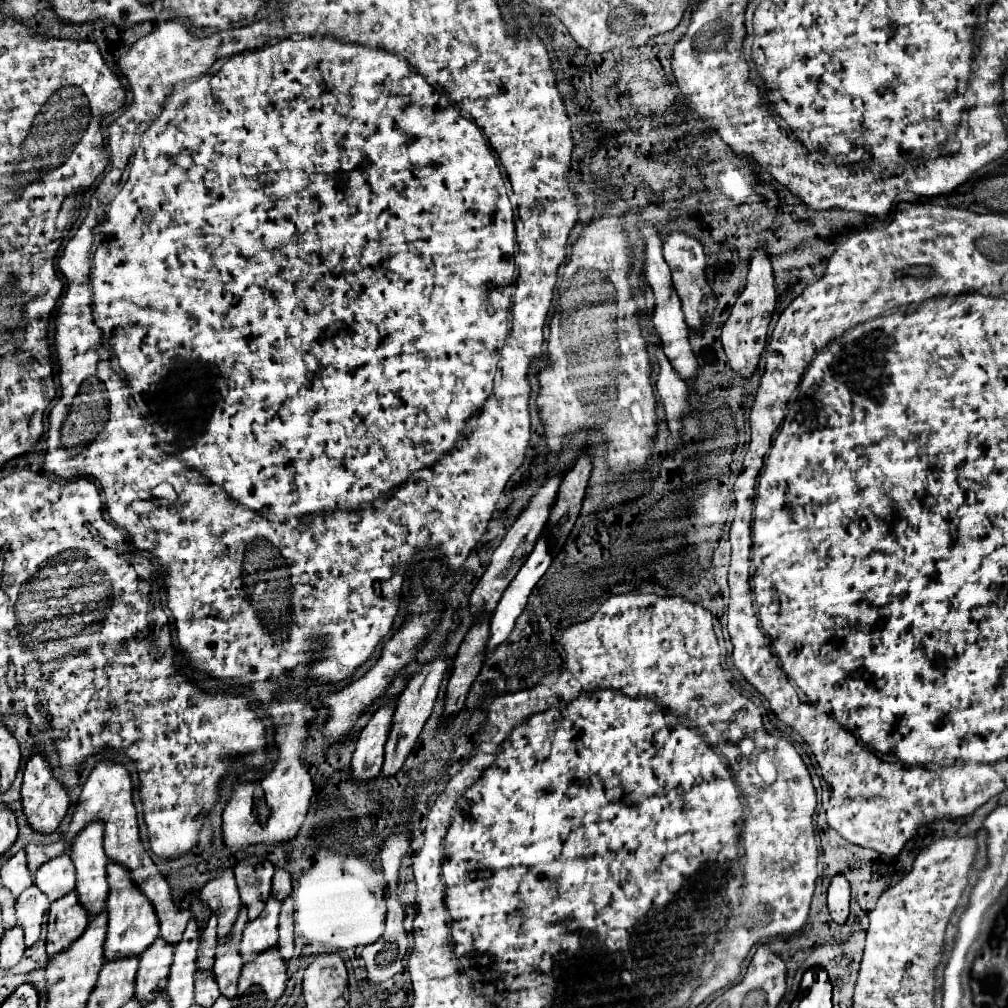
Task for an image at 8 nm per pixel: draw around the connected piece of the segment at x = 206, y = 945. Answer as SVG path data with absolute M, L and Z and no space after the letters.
M216 914L210 916L208 926L202 932L200 948L198 948L198 968L212 968L214 964L214 952L216 952L218 936L216 936Z

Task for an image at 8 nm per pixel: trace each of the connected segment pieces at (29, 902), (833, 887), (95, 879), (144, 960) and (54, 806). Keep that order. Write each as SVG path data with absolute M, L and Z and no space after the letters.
M36 884L26 888L18 896L18 900L16 900L16 916L18 916L18 926L24 928L26 946L36 944L48 908L50 908L48 896L44 896L44 892L40 892L40 888L36 888Z
M836 874L828 888L828 910L834 922L838 924L846 922L848 902L850 902L850 884L844 874Z
M90 822L70 844L70 856L76 866L76 894L92 916L102 912L108 900L108 856L102 848L102 832L102 822Z
M160 936L154 940L152 946L148 946L148 950L140 954L140 968L136 974L136 998L142 1004L154 1000L166 988L172 954L174 946Z
M34 754L26 768L24 768L24 782L22 782L22 804L24 804L24 814L30 822L30 826L38 832L54 832L58 828L58 824L64 820L68 806L70 806L70 796L68 790L64 788L64 784L54 778L52 768L48 764L48 760L42 754Z

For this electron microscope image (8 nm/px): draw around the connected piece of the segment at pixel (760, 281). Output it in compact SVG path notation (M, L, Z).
M760 246L760 248L752 250L746 288L738 296L726 324L722 326L722 344L726 350L728 362L730 362L732 370L736 370L744 378L752 376L758 368L758 360L760 360L760 354L764 350L766 332L768 332L768 324L770 324L774 308L776 308L776 286L774 286L772 262L770 262L766 248Z

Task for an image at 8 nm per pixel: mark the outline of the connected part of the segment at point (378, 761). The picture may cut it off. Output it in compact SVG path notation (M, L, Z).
M396 698L380 706L372 714L366 728L360 732L360 738L356 742L356 752L352 756L352 774L356 776L356 780L374 778L382 770L384 744L392 728L394 710L396 710Z

